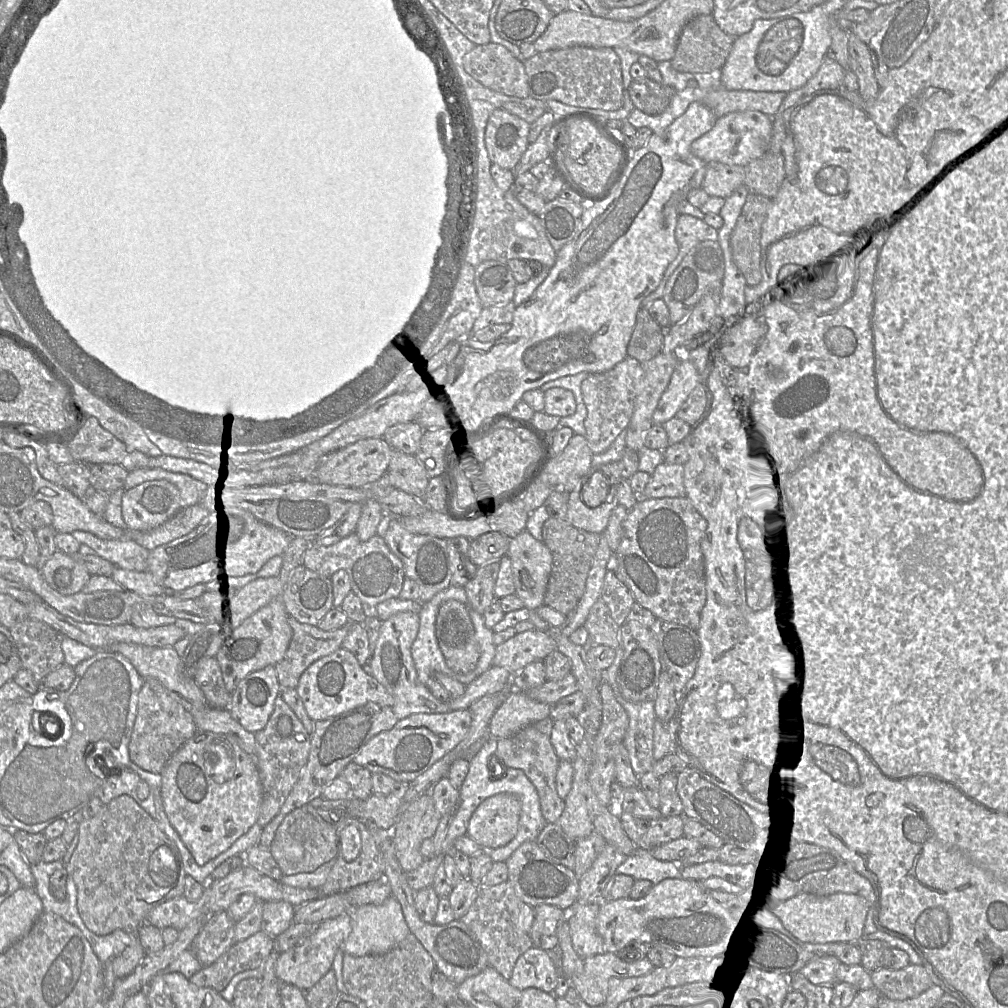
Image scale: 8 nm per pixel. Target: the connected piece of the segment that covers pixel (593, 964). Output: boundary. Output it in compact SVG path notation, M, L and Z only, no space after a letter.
M613 952L587 957L583 959L583 963L583 972L570 978L570 986L578 992L579 1000L589 1006L603 1006L611 978L639 977L654 968L647 957L629 963Z

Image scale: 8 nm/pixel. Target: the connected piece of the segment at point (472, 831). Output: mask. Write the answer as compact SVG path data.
M500 793L481 802L472 814L466 835L485 850L502 847L516 835L521 812L519 798Z

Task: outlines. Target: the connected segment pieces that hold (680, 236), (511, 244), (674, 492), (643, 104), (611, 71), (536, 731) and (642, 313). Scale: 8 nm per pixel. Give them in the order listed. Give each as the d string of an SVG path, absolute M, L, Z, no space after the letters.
M680 214L675 228L675 238L678 244L678 253L664 272L663 276L666 278L670 278L687 253L699 242L718 240L718 231L706 224L703 219Z
M484 100L469 101L478 147L478 200L466 262L473 267L489 260L508 262L512 259L537 260L546 268L556 263L557 252L552 247L539 216L530 212L516 198L514 191L500 189L491 175L492 162L485 146L488 119L496 108Z
M660 463L644 489L646 498L685 497L684 466Z
M648 77L635 78L629 86L629 95L634 108L648 115L659 115L670 105L674 88L657 83Z
M572 46L547 50L524 59L523 64L528 95L532 98L606 111L618 110L624 104L621 61L612 47Z
M549 717L532 723L512 736L497 739L495 757L508 768L520 769L532 782L538 793L542 816L547 823L555 823L564 811L564 801L556 791L555 777L559 765L559 759L551 744L551 732L553 720Z
M640 308L628 344L628 356L646 362L661 353L666 329L660 326L645 308Z

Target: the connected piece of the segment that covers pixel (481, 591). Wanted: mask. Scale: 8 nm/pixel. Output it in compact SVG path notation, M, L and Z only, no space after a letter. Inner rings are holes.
M500 559L490 561L479 567L473 579L465 586L469 606L479 614L484 614L485 610L496 600L494 586L498 578Z

